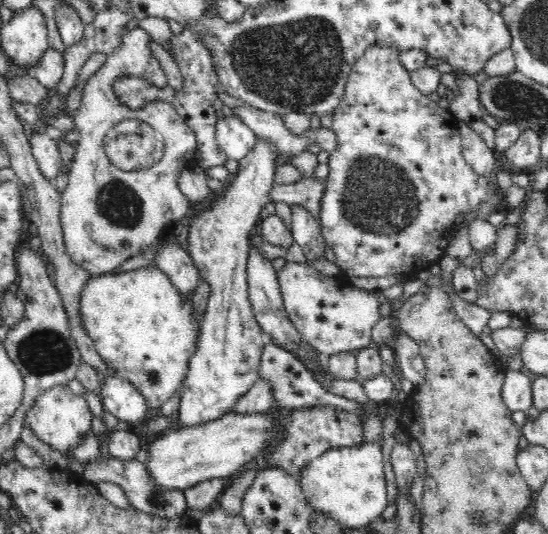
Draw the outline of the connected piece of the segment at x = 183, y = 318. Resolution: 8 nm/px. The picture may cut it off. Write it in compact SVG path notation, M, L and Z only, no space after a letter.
M149 264L139 270L107 273L91 276L82 297L79 299L79 313L83 327L94 341L97 353L113 368L117 377L129 380L144 399L152 412L159 412L160 406L176 392L182 392L189 372L189 360L195 354L201 321L193 319L193 292L182 298L171 279L157 266Z

